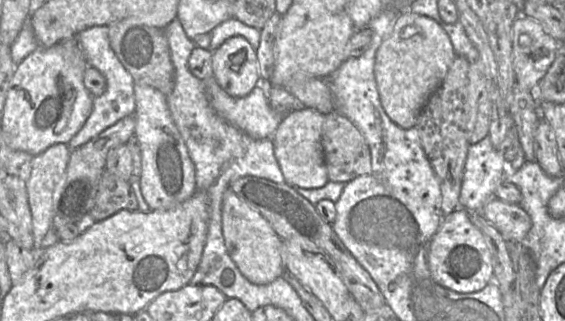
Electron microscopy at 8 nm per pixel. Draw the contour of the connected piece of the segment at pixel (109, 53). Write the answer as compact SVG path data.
M93 26L78 33L77 41L88 66L97 69L106 80L106 88L103 94L93 97L92 111L82 128L72 137L67 146L72 151L84 145L102 131L115 124L124 117L134 114L135 96L134 79L122 65L110 46L108 26Z

